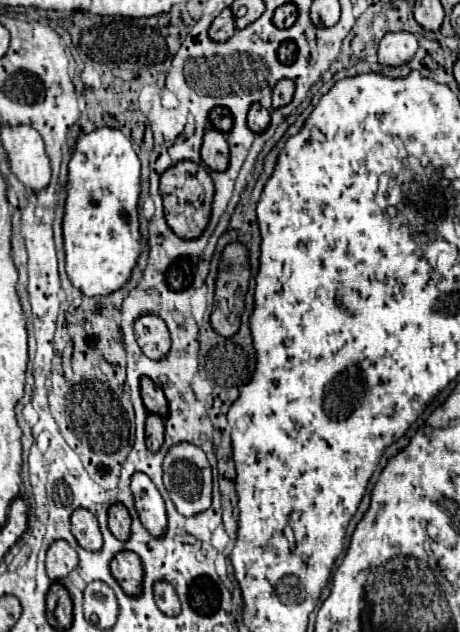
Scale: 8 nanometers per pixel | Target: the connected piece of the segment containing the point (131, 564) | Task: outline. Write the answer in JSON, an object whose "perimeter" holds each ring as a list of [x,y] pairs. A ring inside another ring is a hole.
{"perimeter":[[[131,551],[117,553],[115,559],[111,561],[111,573],[127,595],[131,595],[131,597],[141,595],[143,565],[141,565],[141,559],[135,553],[131,553]]]}

